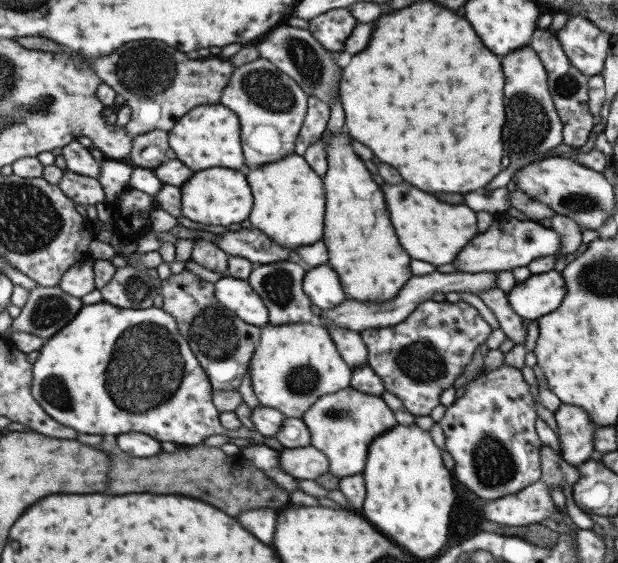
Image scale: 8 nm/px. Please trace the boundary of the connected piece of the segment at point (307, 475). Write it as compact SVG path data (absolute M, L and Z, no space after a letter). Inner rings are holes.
M311 445L284 448L279 454L279 466L293 478L314 480L328 471L328 460Z

